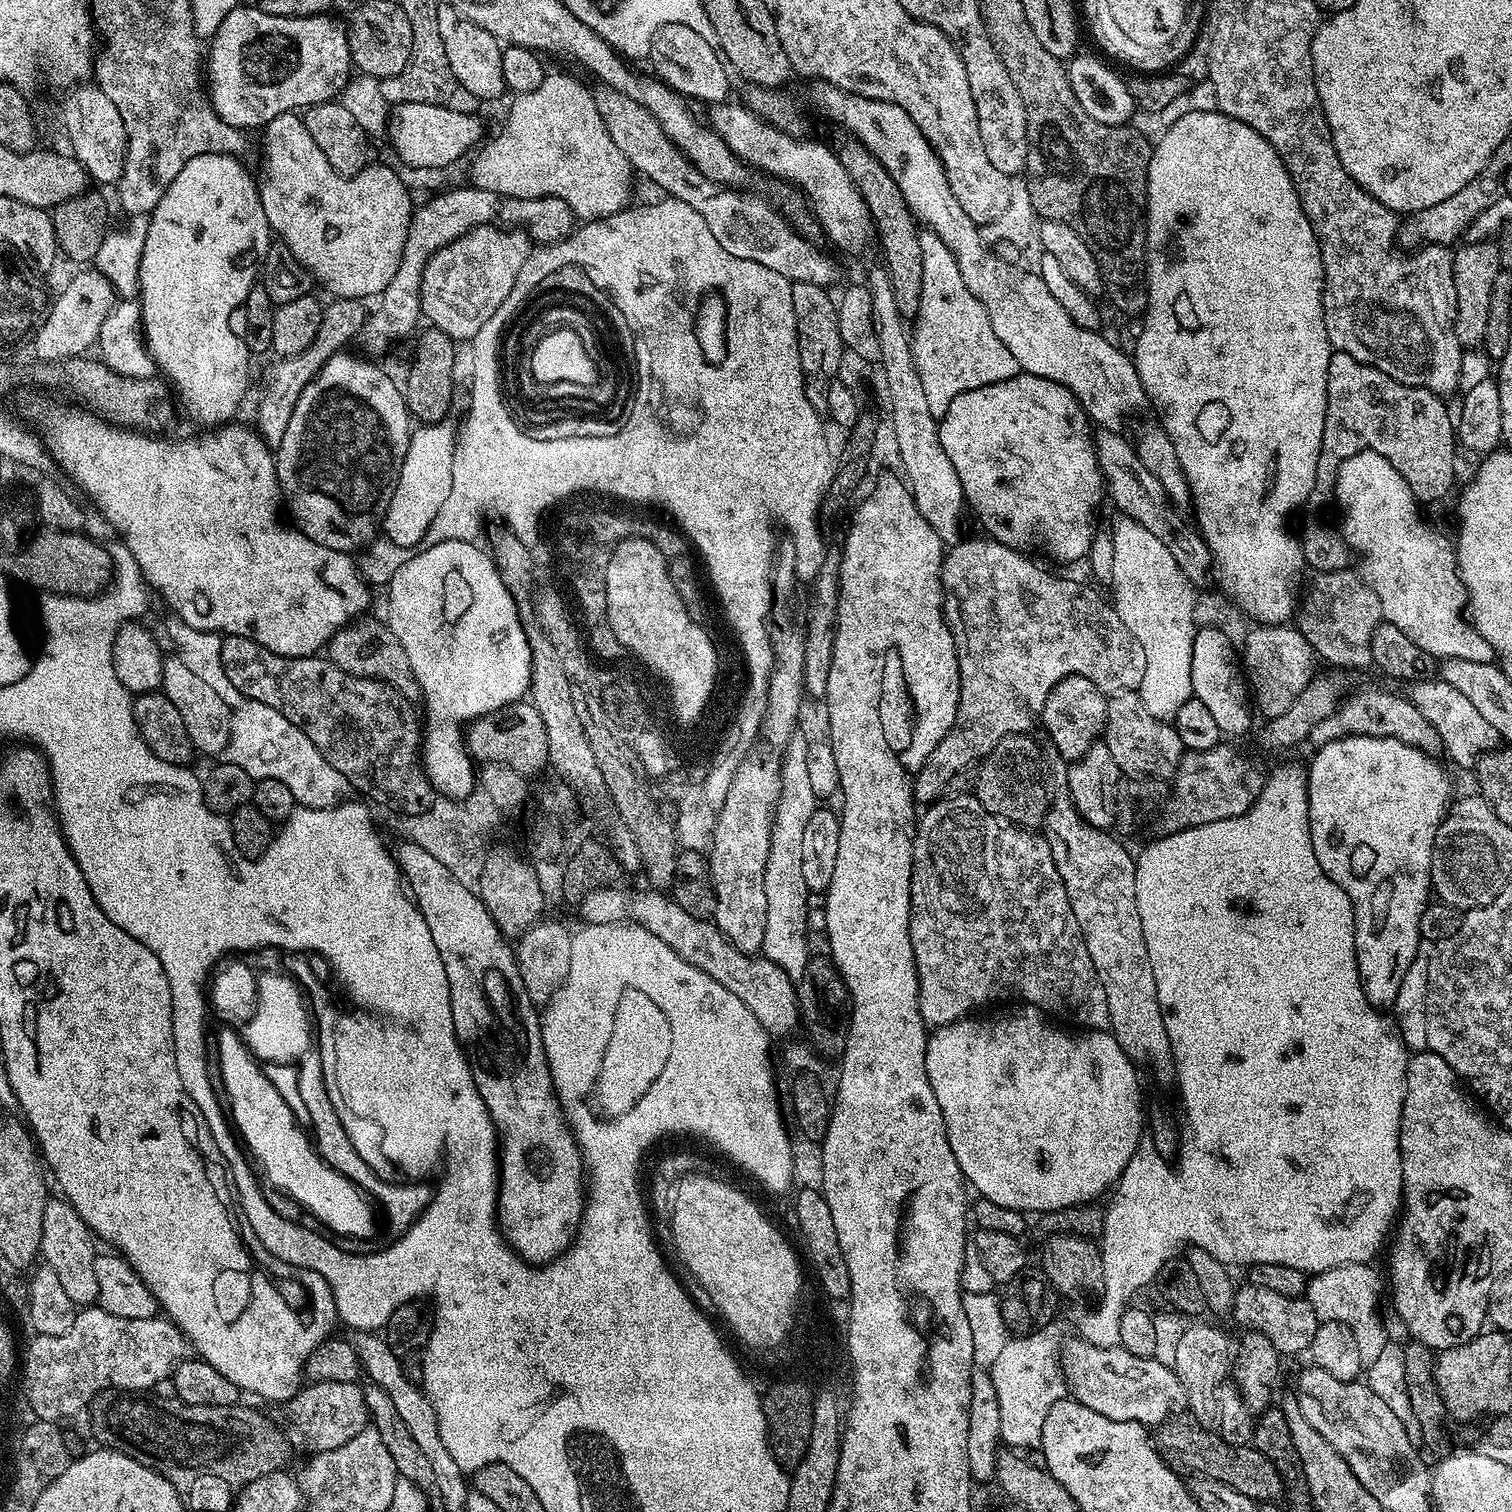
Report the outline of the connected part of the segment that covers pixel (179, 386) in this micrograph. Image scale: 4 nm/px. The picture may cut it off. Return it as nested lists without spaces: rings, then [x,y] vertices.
[[[198,154],[198,158],[190,158],[182,170],[174,177],[174,182],[166,186],[166,194],[158,198],[156,211],[151,213],[149,234],[142,249],[140,264],[140,286],[138,301],[141,308],[141,322],[143,324],[143,338],[146,341],[149,354],[156,362],[157,369],[165,372],[167,383],[180,395],[184,408],[192,420],[200,424],[223,426],[233,419],[232,416],[240,408],[244,400],[244,391],[248,388],[248,368],[246,366],[250,351],[244,341],[243,335],[232,329],[232,314],[235,308],[239,309],[247,298],[247,292],[257,283],[260,265],[264,263],[268,247],[274,242],[274,233],[268,226],[266,210],[262,210],[262,202],[258,190],[254,186],[254,176],[240,165],[241,161],[234,156],[226,154]]]

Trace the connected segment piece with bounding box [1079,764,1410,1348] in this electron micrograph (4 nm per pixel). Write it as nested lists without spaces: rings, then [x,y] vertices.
[[[1296,764],[1278,765],[1272,773],[1267,773],[1263,790],[1240,815],[1160,836],[1153,844],[1146,845],[1140,856],[1138,852],[1135,861],[1134,890],[1138,918],[1142,918],[1142,934],[1150,954],[1150,970],[1154,970],[1156,997],[1164,1015],[1172,1061],[1176,1067],[1174,1088],[1180,1091],[1180,1104],[1184,1107],[1188,1132],[1186,1128],[1180,1141],[1180,1168],[1165,1167],[1168,1169],[1164,1172],[1164,1184],[1140,1184],[1139,1170],[1136,1166],[1129,1166],[1116,1181],[1108,1208],[1103,1209],[1104,1233],[1098,1237],[1102,1258],[1100,1305],[1089,1316],[1081,1318],[1079,1332],[1083,1339],[1103,1348],[1119,1345],[1118,1322],[1131,1301],[1128,1299],[1139,1288],[1151,1285],[1158,1270],[1162,1270],[1164,1263],[1179,1253],[1176,1252],[1179,1248],[1201,1248],[1229,1266],[1234,1263],[1244,1263],[1244,1266],[1278,1263],[1305,1274],[1325,1272],[1347,1264],[1366,1264],[1375,1261],[1376,1251],[1384,1240],[1384,1231],[1393,1225],[1404,1190],[1400,1124],[1410,1054],[1398,1027],[1387,1015],[1373,1007],[1362,990],[1357,970],[1352,903],[1332,877],[1324,873],[1324,868],[1318,866],[1318,858],[1314,858],[1308,825],[1307,771],[1301,765],[1300,768]]]

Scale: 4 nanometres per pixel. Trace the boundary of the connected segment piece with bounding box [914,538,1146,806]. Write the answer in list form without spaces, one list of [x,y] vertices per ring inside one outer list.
[[[991,538],[983,539],[961,539],[951,545],[944,553],[944,561],[940,571],[940,581],[944,591],[944,622],[948,625],[950,634],[954,638],[956,657],[960,663],[960,701],[958,702],[954,726],[944,735],[942,742],[938,742],[938,746],[934,746],[930,758],[926,758],[922,770],[914,778],[914,800],[920,806],[928,806],[941,799],[945,795],[944,787],[947,789],[958,773],[965,771],[969,766],[975,765],[988,756],[990,750],[994,750],[994,746],[998,746],[998,742],[1002,742],[1002,738],[1029,731],[1028,712],[1024,709],[1024,700],[1033,706],[1039,705],[1050,694],[1050,690],[1054,686],[1058,686],[1058,682],[1062,682],[1062,678],[1067,676],[1090,678],[1090,682],[1094,682],[1094,686],[1098,686],[1098,690],[1102,690],[1106,694],[1115,694],[1139,689],[1142,678],[1146,674],[1146,653],[1143,652],[1142,645],[1138,643],[1138,638],[1134,638],[1134,634],[1130,634],[1130,630],[1126,630],[1122,618],[1118,618],[1115,607],[1107,599],[1104,601],[1094,589],[1087,588],[1086,585],[1079,584],[1076,580],[1059,580],[1058,577],[1051,576],[1050,573],[1039,568],[1034,561],[1027,560],[1023,551],[999,544]]]

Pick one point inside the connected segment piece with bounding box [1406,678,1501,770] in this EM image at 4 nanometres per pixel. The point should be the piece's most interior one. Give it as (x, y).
(1464, 734)

